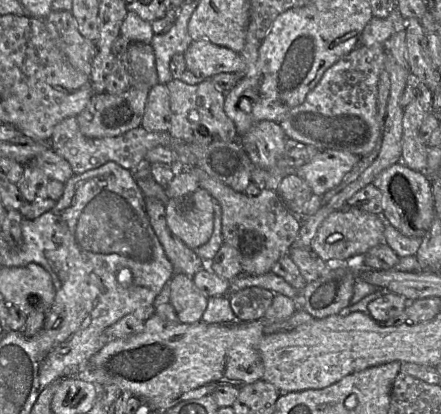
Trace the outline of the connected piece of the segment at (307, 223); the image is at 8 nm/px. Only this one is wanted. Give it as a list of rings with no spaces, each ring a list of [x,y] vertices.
[[[386,51],[386,60],[378,83],[377,121],[379,125],[379,136],[377,143],[370,154],[360,158],[351,171],[344,176],[338,186],[321,196],[321,207],[314,215],[300,218],[300,230],[292,247],[310,249],[312,239],[316,235],[318,227],[330,213],[341,210],[346,201],[357,191],[366,185],[372,184],[374,179],[391,165],[401,162],[402,119],[404,108],[400,105],[400,99],[410,82],[411,72],[409,68],[404,68],[399,65]]]

